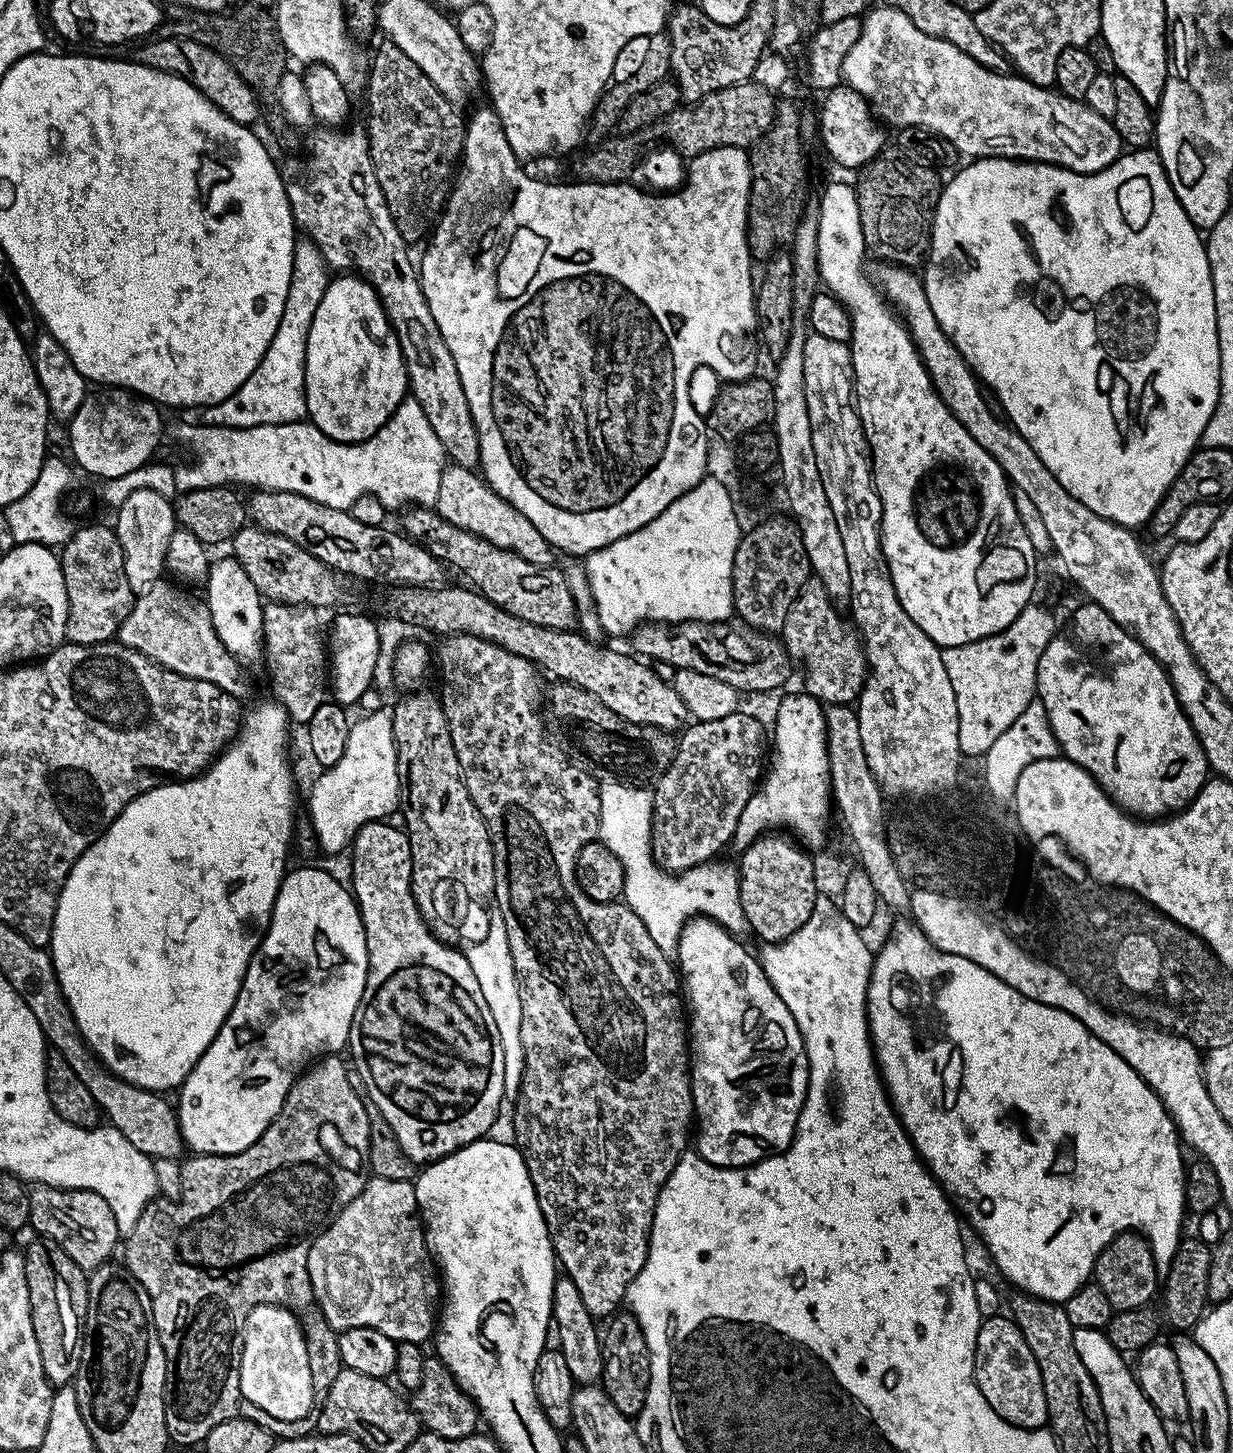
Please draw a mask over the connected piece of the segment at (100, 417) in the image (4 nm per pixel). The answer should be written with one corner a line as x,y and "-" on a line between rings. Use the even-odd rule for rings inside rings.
114,394
104,403
94,402
93,397
84,400
68,421
68,436
73,461
86,472
112,480
136,470
153,459
153,452
162,434
161,409
149,400
130,401
126,394

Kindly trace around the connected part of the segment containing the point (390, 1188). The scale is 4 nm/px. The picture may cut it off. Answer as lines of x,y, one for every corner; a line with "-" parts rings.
372,1176
371,1179
365,1183
364,1189
358,1194
358,1198
354,1198
354,1202
350,1202
346,1205
343,1210
333,1218
331,1224
316,1237
316,1241
312,1243
312,1249
310,1250
308,1269
310,1270
310,1282
312,1283
312,1295
315,1303
318,1305
321,1314
328,1319
330,1327
337,1330
346,1328
373,1328
374,1330
382,1330
382,1334
386,1334
390,1339
397,1342
405,1340
406,1342
414,1342
419,1345
425,1343
424,1339
426,1339
427,1336
429,1339
429,1337
433,1335
434,1312
432,1316
432,1307
436,1304
438,1272
434,1267
432,1254
428,1251
428,1244
424,1240
424,1226
416,1206
416,1190
413,1181

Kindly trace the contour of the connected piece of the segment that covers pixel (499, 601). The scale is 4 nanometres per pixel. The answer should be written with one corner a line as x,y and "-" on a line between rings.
412,506
404,514
402,532
405,536
419,541
440,561
447,561
449,565
456,564
462,575
472,579
471,587
502,610
526,622
534,622
534,626
565,630
577,627
574,598
571,597
570,587
567,586
565,573
560,568
558,570
556,566
531,564
520,555
496,548
490,542
446,522
432,508

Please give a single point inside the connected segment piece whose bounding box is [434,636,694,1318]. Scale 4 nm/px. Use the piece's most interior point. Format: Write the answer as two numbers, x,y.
605,1102

